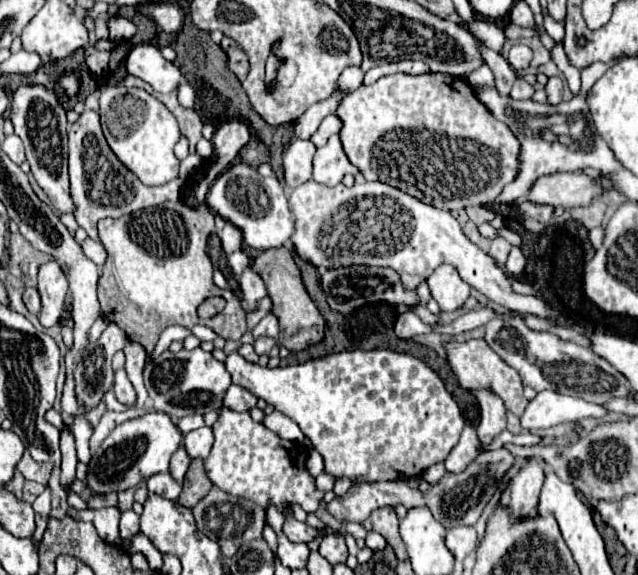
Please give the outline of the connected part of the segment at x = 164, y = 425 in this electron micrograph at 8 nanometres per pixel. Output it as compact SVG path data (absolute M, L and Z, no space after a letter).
M149 412L119 424L99 446L87 466L87 486L97 494L109 494L137 486L141 480L169 470L169 460L183 442L177 424L165 412Z

